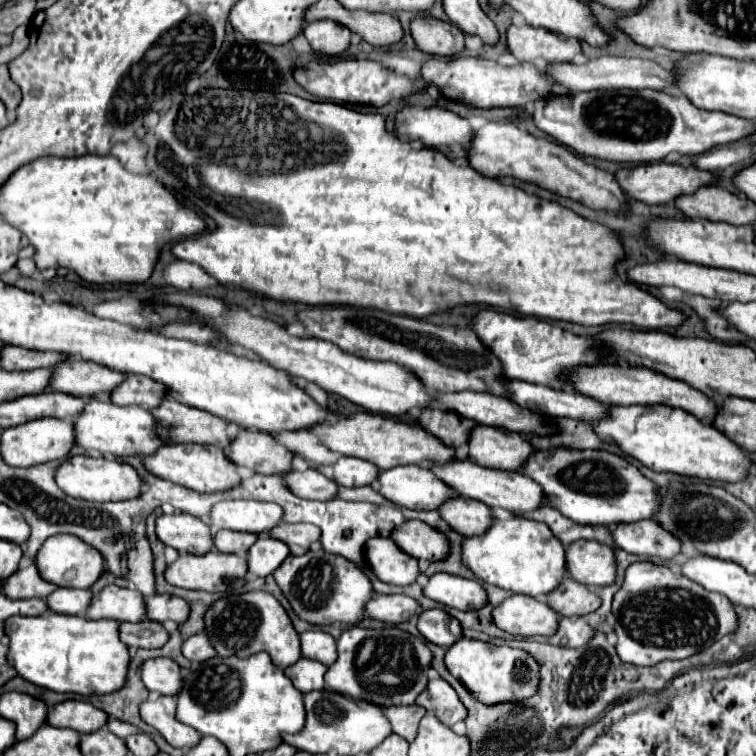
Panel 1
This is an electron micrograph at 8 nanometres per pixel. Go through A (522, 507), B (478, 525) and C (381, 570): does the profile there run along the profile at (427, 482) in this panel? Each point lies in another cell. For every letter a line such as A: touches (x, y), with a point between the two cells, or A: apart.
A: touches (445, 482)
B: touches (448, 501)
C: apart

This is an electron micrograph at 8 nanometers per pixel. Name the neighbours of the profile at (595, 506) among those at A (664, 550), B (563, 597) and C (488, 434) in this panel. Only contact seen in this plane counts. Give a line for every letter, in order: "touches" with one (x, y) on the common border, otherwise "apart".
A: touches (637, 520)
B: apart
C: touches (527, 459)

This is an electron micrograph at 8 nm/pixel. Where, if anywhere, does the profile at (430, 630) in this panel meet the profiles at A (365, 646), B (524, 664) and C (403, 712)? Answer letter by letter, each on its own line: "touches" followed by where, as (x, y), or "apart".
A: touches (423, 638)
B: touches (453, 644)
C: apart

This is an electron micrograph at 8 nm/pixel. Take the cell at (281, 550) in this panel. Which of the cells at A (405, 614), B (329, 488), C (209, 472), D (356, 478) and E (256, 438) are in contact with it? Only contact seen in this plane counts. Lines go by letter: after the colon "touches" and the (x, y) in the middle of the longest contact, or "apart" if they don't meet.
A: apart
B: apart
C: apart
D: apart
E: apart

